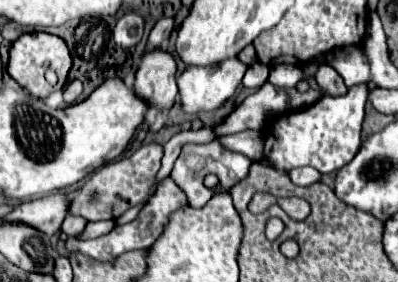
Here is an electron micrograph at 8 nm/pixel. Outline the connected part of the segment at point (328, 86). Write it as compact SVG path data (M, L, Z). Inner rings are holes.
M322 66L318 72L316 72L316 82L318 86L328 94L328 96L344 96L348 92L342 76L330 68L330 66Z

